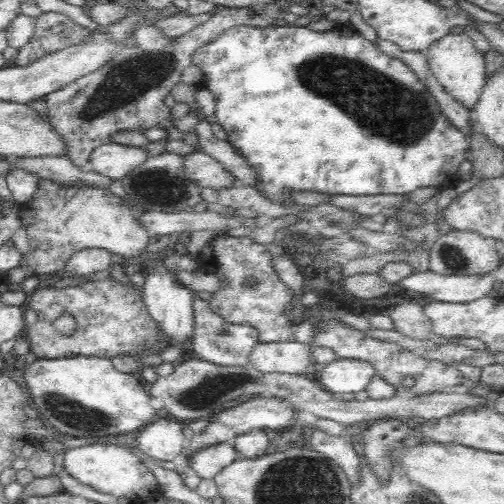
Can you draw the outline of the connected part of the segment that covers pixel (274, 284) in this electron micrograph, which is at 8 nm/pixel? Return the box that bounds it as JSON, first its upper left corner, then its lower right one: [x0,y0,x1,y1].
[198,235,294,342]

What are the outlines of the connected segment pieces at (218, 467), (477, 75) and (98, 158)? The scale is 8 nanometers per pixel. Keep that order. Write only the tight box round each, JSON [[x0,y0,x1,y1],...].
[[191,441,242,478],[424,34,487,110],[88,142,147,181]]

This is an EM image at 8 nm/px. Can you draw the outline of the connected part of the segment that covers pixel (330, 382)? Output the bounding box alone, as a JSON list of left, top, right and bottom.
[315,358,374,394]

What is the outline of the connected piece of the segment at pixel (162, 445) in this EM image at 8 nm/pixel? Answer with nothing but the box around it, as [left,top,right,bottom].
[132,420,187,463]

